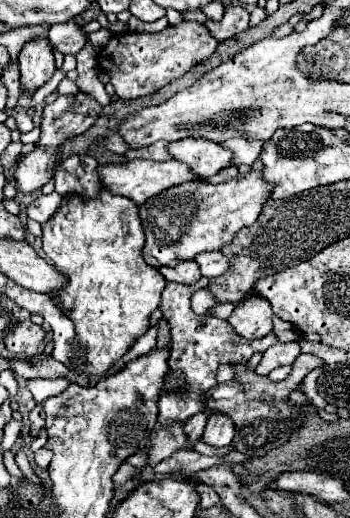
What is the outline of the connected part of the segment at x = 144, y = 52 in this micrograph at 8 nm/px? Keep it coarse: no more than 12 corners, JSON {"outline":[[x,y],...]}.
{"outline":[[198,22],[124,32],[98,52],[122,100],[142,98],[206,60]]}

